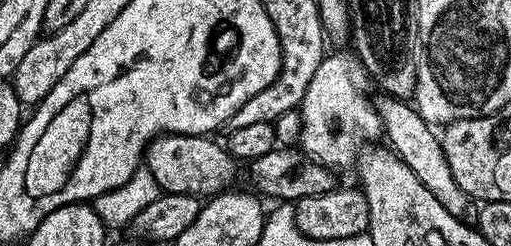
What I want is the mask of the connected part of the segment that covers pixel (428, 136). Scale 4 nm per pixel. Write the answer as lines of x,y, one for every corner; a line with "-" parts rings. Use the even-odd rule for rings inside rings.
385,96
383,100
384,105
379,106
380,123
383,136
388,136
387,144
392,152
400,156
402,163
406,163
406,167
410,167
414,175
418,175
422,187
426,187
426,191
430,191
430,195
434,195
434,199
438,199
438,203
442,203
442,207
450,211
450,215
460,221
475,222
478,217
477,202
470,195
466,195
462,187
458,187
458,179
454,179
454,171
450,171
450,163
446,163
437,130
428,125
426,119
422,119
415,104
398,97

